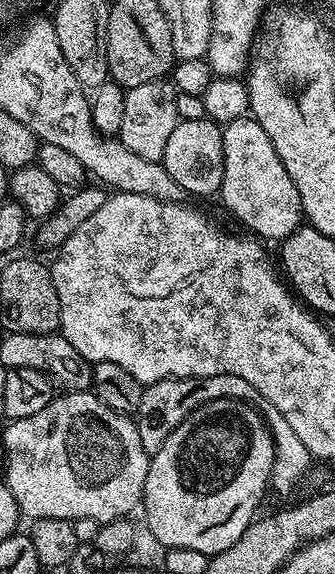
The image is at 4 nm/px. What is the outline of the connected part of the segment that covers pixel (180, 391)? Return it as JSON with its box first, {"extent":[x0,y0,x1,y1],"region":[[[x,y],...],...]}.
{"extent":[136,375,312,493],"region":[[[212,375],[211,377],[169,377],[163,381],[157,381],[145,386],[140,395],[140,407],[136,414],[136,421],[179,421],[184,423],[184,419],[194,409],[208,404],[216,399],[236,399],[245,401],[247,405],[254,406],[262,418],[266,421],[266,426],[270,428],[270,433],[274,437],[274,466],[270,472],[269,488],[278,493],[290,493],[302,481],[302,476],[310,469],[312,458],[308,447],[300,443],[300,435],[292,431],[292,426],[288,424],[288,419],[268,403],[248,383],[248,379],[240,379],[240,375]]]}

